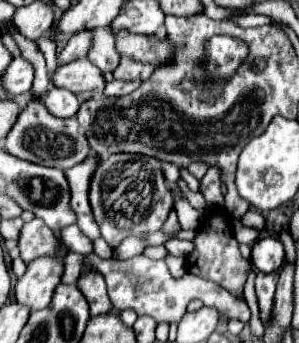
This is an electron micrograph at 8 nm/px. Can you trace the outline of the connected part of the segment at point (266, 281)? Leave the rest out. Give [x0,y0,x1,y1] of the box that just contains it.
[255,272,277,324]

